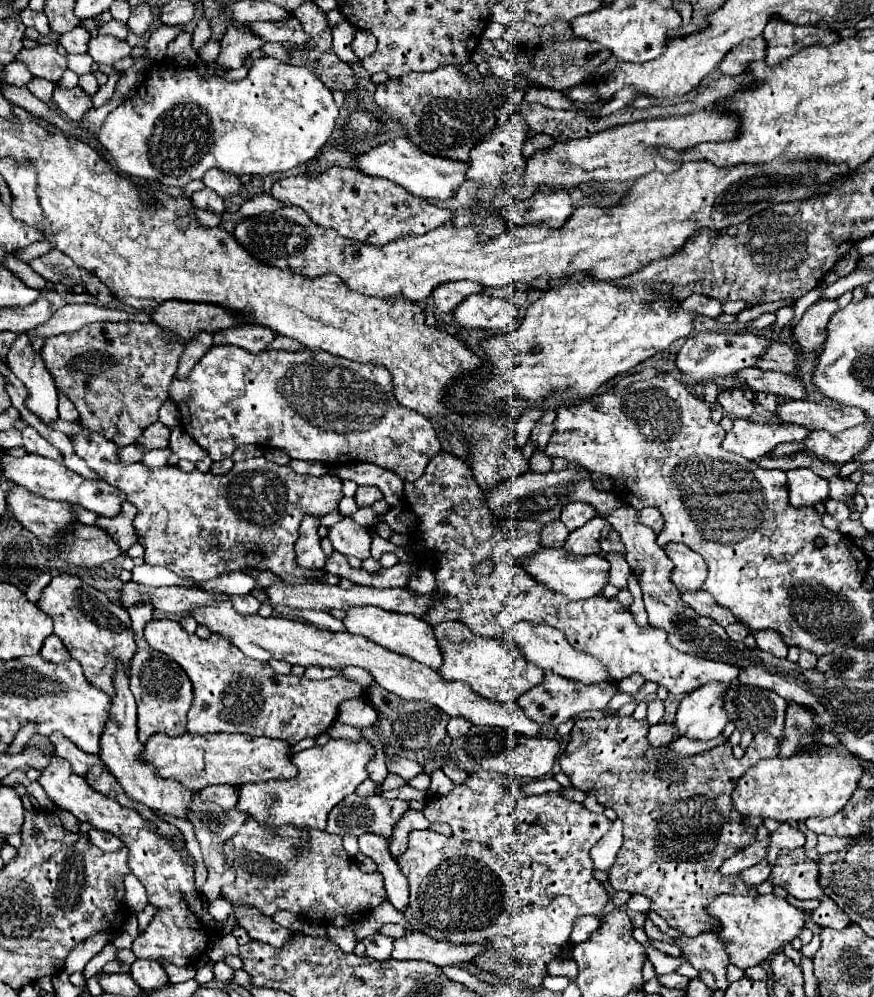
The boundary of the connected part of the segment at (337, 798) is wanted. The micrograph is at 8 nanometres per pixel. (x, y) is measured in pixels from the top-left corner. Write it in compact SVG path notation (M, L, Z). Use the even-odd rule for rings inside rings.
M331 738L325 746L313 746L309 750L301 750L291 756L293 766L297 766L299 770L295 778L237 786L239 800L235 808L269 830L277 830L281 826L293 826L301 830L303 838L307 838L311 830L325 830L331 808L337 806L337 802L341 802L347 794L353 794L355 788L365 778L369 778L365 766L373 758L375 752L367 744L367 740L353 744L347 740Z

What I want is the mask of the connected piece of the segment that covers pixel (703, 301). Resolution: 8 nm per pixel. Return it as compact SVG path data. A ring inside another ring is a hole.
M693 294L689 296L687 300L679 302L679 310L691 310L691 312L699 312L703 316L709 316L709 318L715 318L721 314L721 302L715 300L715 298L709 298L709 296L703 296L703 294Z

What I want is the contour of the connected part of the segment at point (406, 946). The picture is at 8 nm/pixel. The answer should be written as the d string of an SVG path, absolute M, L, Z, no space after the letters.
M411 932L403 938L393 940L391 958L395 960L425 960L435 966L455 966L461 962L473 960L483 948L481 946L463 946L451 942L437 942L427 938L423 932Z

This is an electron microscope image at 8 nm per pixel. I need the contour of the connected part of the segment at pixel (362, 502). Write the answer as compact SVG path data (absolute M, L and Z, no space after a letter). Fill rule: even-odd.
M359 486L355 500L357 500L357 506L363 508L363 506L371 506L377 500L383 500L383 494L377 486Z

